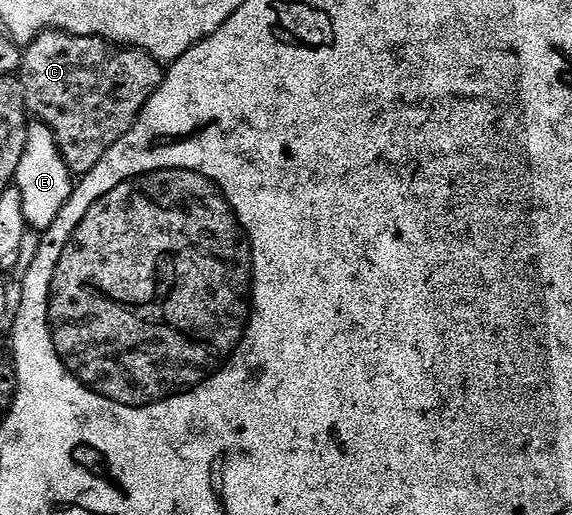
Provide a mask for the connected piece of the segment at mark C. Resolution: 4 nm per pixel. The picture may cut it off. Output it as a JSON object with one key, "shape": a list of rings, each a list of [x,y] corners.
{"shape":[[[46,30],[22,50],[22,62],[16,77],[20,88],[24,88],[27,111],[54,133],[62,159],[68,164],[71,175],[81,176],[92,172],[92,168],[104,160],[108,148],[119,142],[133,128],[136,120],[141,118],[142,109],[157,95],[164,77],[164,66],[148,52],[119,46],[105,38]]]}

